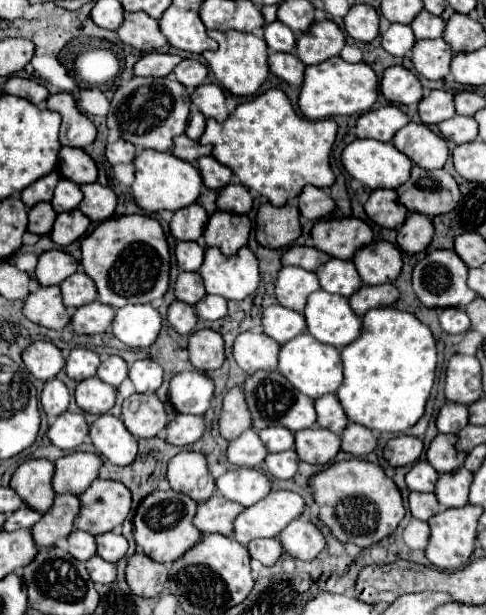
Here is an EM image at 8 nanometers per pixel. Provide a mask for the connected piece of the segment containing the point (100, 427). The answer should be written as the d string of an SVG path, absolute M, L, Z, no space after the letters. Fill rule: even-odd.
M106 413L90 425L90 439L98 455L104 455L114 465L132 465L138 453L138 441L130 435L126 425Z

